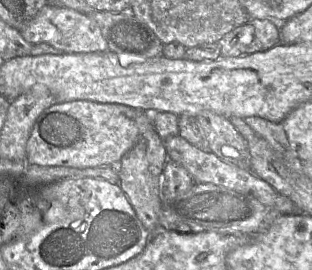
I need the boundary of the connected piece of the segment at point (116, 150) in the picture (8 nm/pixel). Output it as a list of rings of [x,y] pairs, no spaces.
[[[76,100],[64,103],[56,103],[46,110],[37,118],[30,137],[26,145],[26,159],[28,163],[37,164],[40,166],[57,166],[57,167],[71,167],[71,168],[89,168],[89,167],[100,167],[100,166],[116,166],[124,154],[126,154],[137,142],[140,133],[142,133],[148,125],[148,122],[152,122],[151,112],[154,111],[143,111],[135,109],[127,105],[116,104],[116,103],[98,103],[88,100]]]

